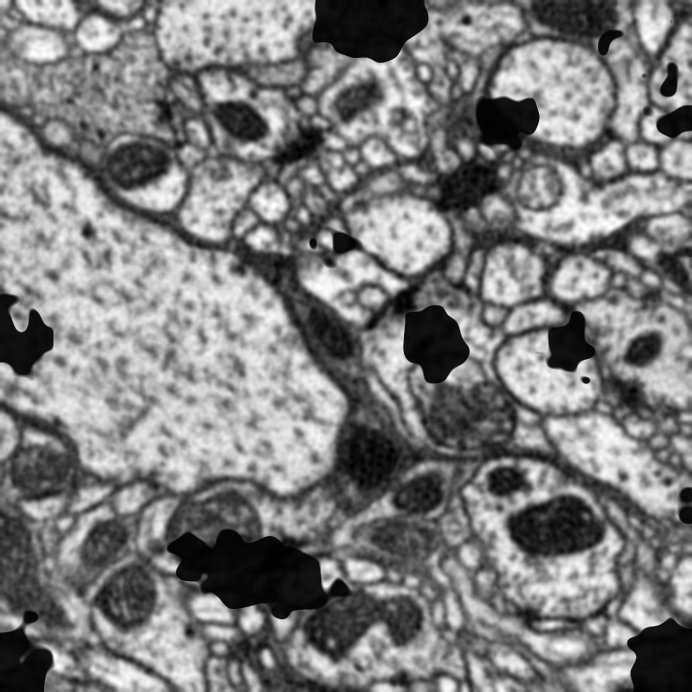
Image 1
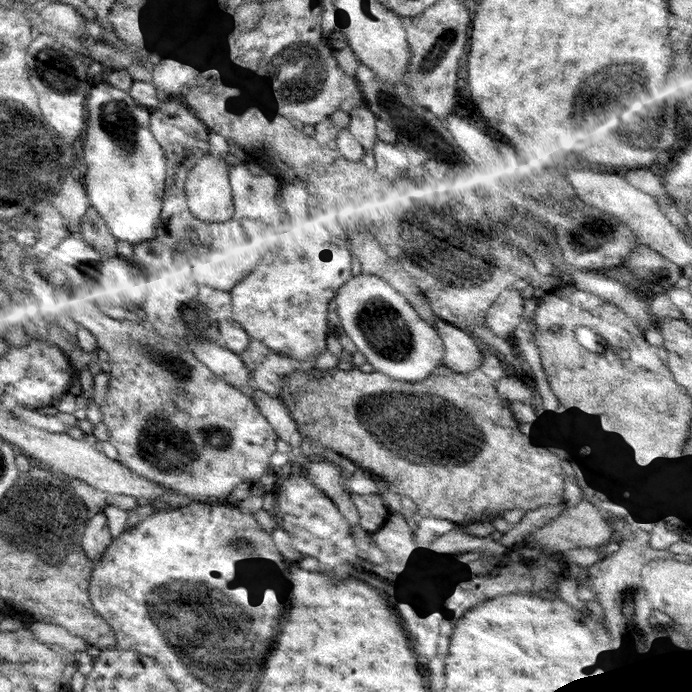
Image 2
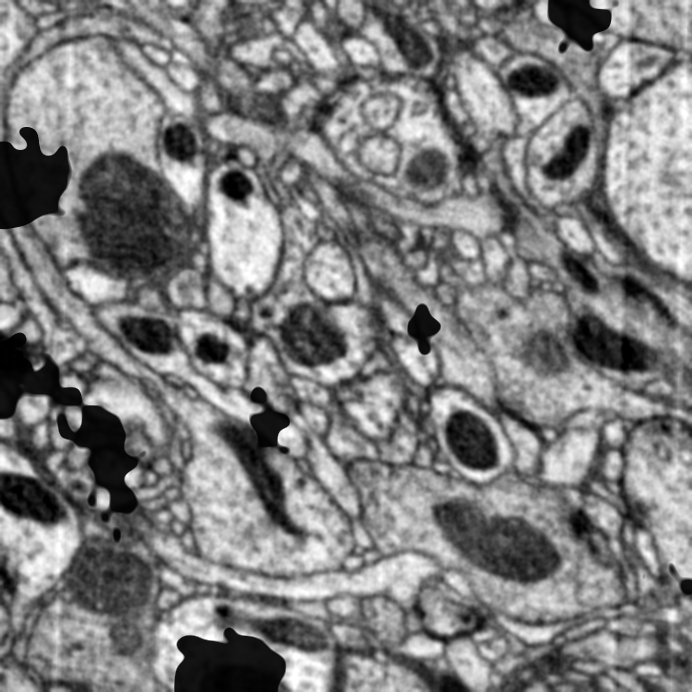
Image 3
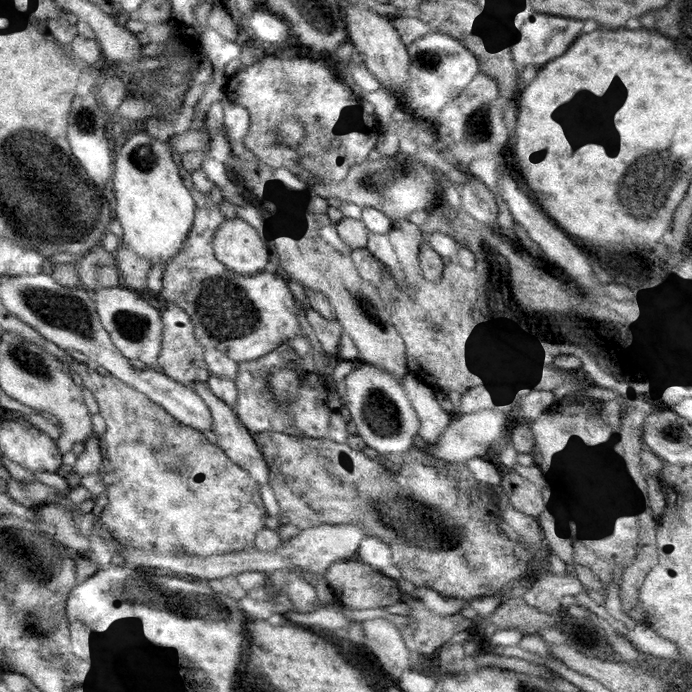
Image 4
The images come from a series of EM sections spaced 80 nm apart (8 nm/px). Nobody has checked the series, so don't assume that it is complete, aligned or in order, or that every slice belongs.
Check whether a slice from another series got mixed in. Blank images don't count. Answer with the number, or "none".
1

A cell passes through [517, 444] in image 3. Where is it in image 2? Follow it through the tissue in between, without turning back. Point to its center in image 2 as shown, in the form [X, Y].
[464, 354]

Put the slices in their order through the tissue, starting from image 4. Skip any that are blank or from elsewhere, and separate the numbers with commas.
4, 3, 2

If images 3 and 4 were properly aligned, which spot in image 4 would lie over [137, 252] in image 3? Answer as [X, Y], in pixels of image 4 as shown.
[49, 231]

